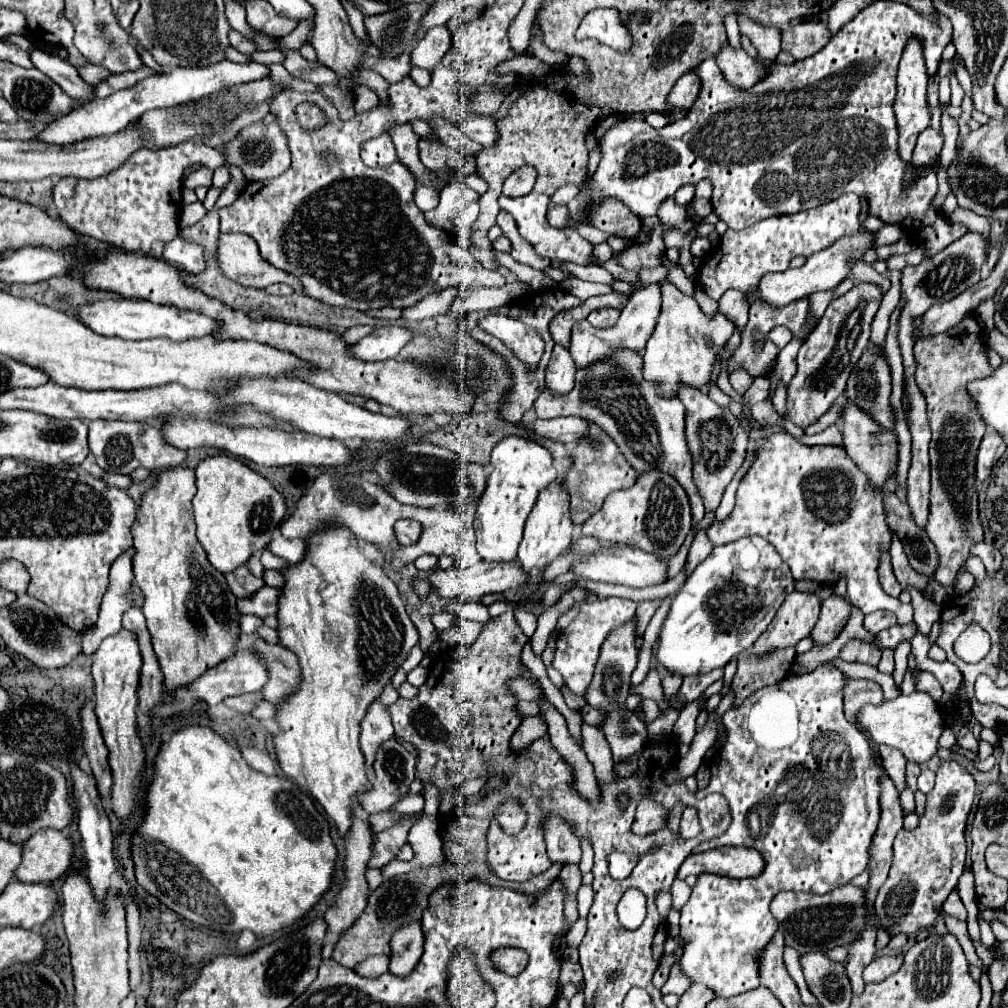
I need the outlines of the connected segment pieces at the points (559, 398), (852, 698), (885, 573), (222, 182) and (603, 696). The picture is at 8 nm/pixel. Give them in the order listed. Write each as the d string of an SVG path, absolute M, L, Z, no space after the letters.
M619 349L607 359L577 369L573 391L557 395L549 387L545 387L535 401L535 411L539 419L553 419L565 415L591 419L617 443L619 451L637 473L643 473L647 469L669 471L689 495L693 523L701 521L705 507L691 481L691 455L683 433L683 403L677 397L667 399L659 395L659 385L643 377L641 353L631 349Z
M847 677L847 687L845 687L845 717L847 721L855 723L855 715L861 711L863 705L879 705L883 697L881 685L869 679L849 679Z
M887 551L881 555L881 561L879 561L879 581L881 581L883 591L885 591L887 595L891 595L891 597L899 597L899 593L901 593L901 585L899 585L895 573L893 573L891 557L889 557Z
M227 165L215 169L215 173L213 173L213 187L225 187L229 181L231 181L231 173L229 173Z
M635 619L629 621L627 625L621 625L619 629L615 629L613 633L607 635L603 647L601 647L601 655L595 667L595 675L593 681L587 689L587 697L585 701L595 707L597 711L603 713L603 721L599 723L599 729L603 731L611 753L613 753L613 761L615 763L623 763L633 759L635 755L639 755L645 745L647 745L647 729L643 725L643 721L639 721L637 713L629 711L625 707L625 699L629 695L629 687L631 687L631 673L637 665L637 647L635 647Z

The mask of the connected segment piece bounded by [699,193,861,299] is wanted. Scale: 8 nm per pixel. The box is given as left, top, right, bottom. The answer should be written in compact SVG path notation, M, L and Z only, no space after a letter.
M843 193L839 199L833 199L825 205L783 215L769 217L767 221L759 221L747 229L733 231L727 229L721 235L719 247L715 247L709 255L705 255L703 267L699 269L699 281L703 283L709 297L719 299L727 289L739 289L743 293L751 293L757 287L757 281L769 271L785 271L789 267L791 257L803 255L809 257L815 251L827 249L837 239L845 235L855 235L860 230L859 213L860 198L853 193Z

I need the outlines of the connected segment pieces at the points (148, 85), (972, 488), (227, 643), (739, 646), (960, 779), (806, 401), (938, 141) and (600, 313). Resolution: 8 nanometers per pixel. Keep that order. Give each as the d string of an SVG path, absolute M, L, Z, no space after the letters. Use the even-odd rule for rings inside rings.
M223 59L213 65L199 65L199 67L175 67L169 73L159 73L151 75L147 79L137 81L133 87L119 89L117 93L105 97L105 99L95 99L91 105L83 105L79 109L73 109L67 117L61 117L43 133L43 137L37 137L41 141L53 143L53 145L63 145L79 139L89 139L97 135L113 135L123 131L135 117L141 117L147 109L161 109L161 107L171 107L171 105L181 105L187 101L193 101L195 97L203 97L207 93L213 93L219 89L219 85L233 85L233 83L243 83L243 81L255 81L259 77L269 75L269 65L265 63L233 63L229 59Z
M967 313L959 327L951 331L961 331L957 335L951 333L941 333L935 335L927 341L917 341L915 343L915 359L917 359L917 385L925 395L927 401L927 417L931 423L931 443L929 443L929 455L931 455L931 517L927 523L927 535L933 541L937 555L939 555L939 569L945 565L955 565L959 569L961 563L967 561L971 555L969 549L975 543L983 541L983 525L979 521L979 493L975 485L975 461L977 461L977 451L981 445L981 439L985 435L985 421L979 417L977 405L971 401L971 395L967 391L967 383L975 379L989 377L993 373L993 367L989 365L987 359L987 343L985 343L985 331L973 317L973 313Z
M175 467L161 471L153 487L143 493L137 505L135 523L131 527L135 541L133 573L135 583L143 595L141 611L147 619L153 651L165 675L167 689L175 689L179 685L187 685L187 681L195 681L195 677L203 675L209 667L215 667L219 661L227 659L227 655L233 655L239 641L239 613L235 607L237 597L231 593L223 573L219 573L207 561L207 553L195 535L195 521L191 517L191 499L195 491L195 469Z
M743 537L735 543L715 547L711 555L691 573L691 577L687 577L685 585L675 595L671 611L659 633L655 665L673 673L681 673L683 677L709 673L717 667L725 667L727 661L737 657L739 651L749 649L757 641L757 637L767 629L785 595L795 589L793 585L795 581L785 561L779 557L777 549L769 545L769 541L765 541L763 537ZM763 607L765 607L763 617L757 617L757 609Z
M953 759L943 761L937 771L935 787L927 793L925 813L919 825L911 831L901 829L897 833L893 843L893 865L875 901L881 929L891 937L899 933L917 935L935 925L943 901L955 889L965 869L965 825L973 807L975 789L975 777L961 763Z
M857 283L851 291L829 303L811 337L807 337L807 341L799 349L797 373L787 387L785 419L793 421L801 429L807 429L823 413L829 411L837 397L845 393L847 379L855 369L855 363L859 361L863 349L867 347L869 325L881 305L881 299L883 291L877 285Z
M927 127L925 131L919 133L919 139L917 139L917 145L915 145L915 167L925 167L925 165L931 165L933 157L939 155L943 147L943 135L937 133L935 129Z
M603 307L603 309L595 309L591 311L591 315L587 317L587 321L595 327L611 327L617 323L619 319L619 309L613 309L613 307Z

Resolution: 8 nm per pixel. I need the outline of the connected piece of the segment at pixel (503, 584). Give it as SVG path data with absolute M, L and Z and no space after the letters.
M519 559L505 561L505 563L495 563L495 561L479 561L469 567L451 567L451 569L437 569L429 577L433 589L437 589L439 595L443 597L455 597L463 601L477 601L483 595L497 593L497 591L507 591L507 589L517 589L527 583L527 573L523 571Z

